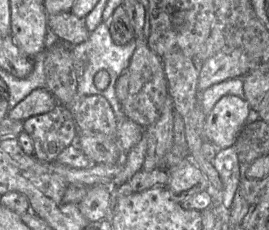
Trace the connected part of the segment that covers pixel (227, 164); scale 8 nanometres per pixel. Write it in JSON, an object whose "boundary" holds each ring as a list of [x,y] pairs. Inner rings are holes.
{"boundary":[[[232,145],[227,148],[218,149],[211,164],[213,164],[214,168],[217,170],[223,185],[222,203],[225,208],[229,209],[240,180],[236,146]]]}

